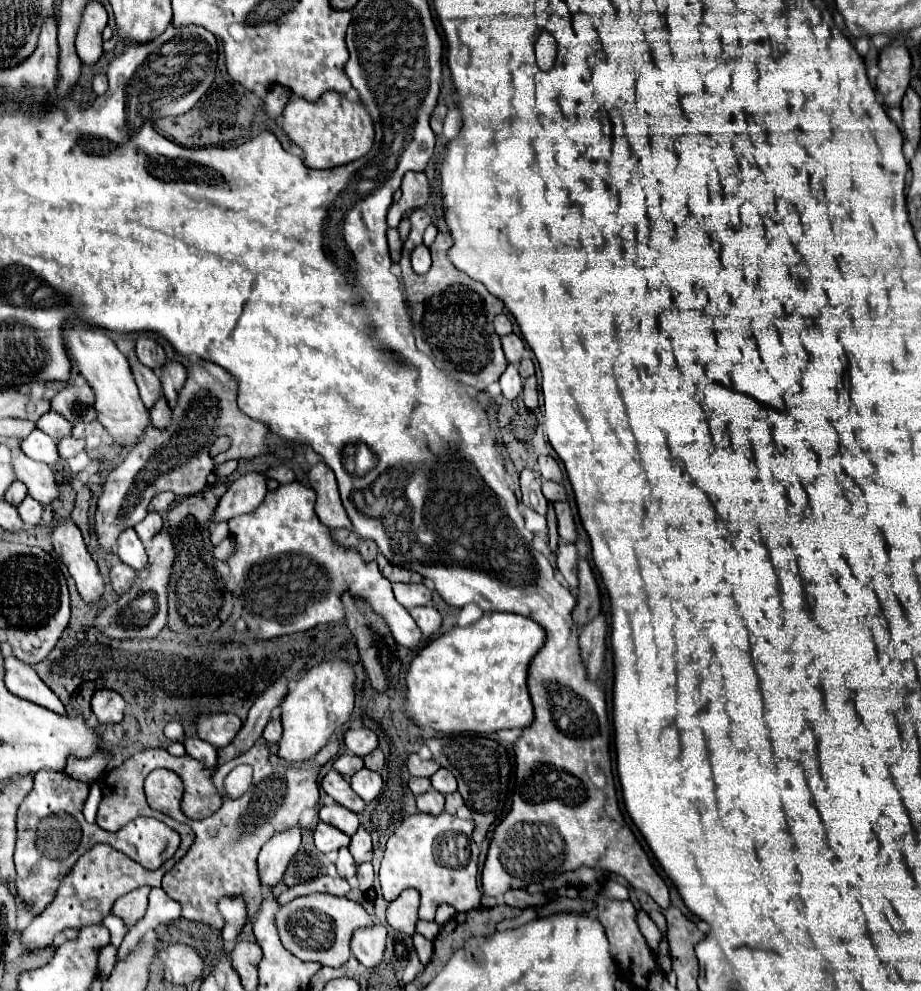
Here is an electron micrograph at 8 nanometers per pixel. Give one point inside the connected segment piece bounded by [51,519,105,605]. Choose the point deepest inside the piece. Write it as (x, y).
(67, 539)

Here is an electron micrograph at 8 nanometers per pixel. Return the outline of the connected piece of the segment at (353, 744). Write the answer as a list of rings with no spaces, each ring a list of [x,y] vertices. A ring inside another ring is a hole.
[[[347,729],[343,741],[347,749],[359,757],[365,757],[377,749],[377,735],[369,729]]]

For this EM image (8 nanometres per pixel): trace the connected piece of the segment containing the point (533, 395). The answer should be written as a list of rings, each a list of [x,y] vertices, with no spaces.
[[[535,377],[525,379],[525,383],[523,383],[523,399],[525,399],[527,409],[535,409],[539,405],[537,403],[537,381],[535,381]]]

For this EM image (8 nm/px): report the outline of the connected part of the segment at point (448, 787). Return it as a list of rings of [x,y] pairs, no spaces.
[[[439,769],[439,771],[431,777],[431,785],[433,785],[433,789],[437,789],[437,791],[443,793],[443,795],[457,791],[457,781],[455,781],[455,777],[453,777],[447,769]]]

